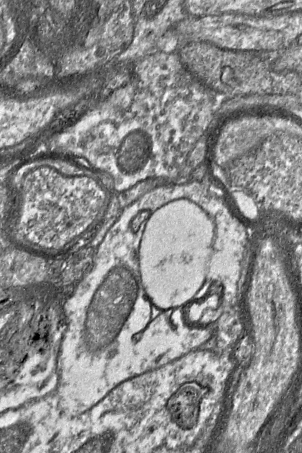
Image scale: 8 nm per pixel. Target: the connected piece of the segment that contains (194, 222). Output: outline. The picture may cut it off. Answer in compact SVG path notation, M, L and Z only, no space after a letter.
M177 199L153 212L141 238L138 260L141 282L151 302L160 309L184 306L206 281L216 225L196 203Z

